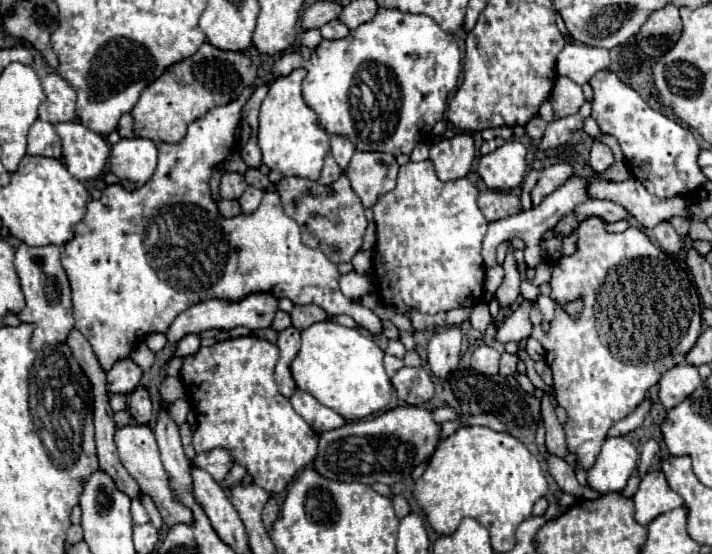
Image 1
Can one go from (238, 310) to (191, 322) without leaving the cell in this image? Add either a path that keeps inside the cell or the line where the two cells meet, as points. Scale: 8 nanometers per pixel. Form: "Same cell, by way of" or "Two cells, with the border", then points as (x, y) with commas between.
Same cell, by way of (215, 320)

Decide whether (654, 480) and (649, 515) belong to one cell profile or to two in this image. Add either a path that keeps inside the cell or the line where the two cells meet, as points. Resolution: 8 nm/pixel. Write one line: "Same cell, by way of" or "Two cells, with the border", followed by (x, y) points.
Same cell, by way of (651, 498)

